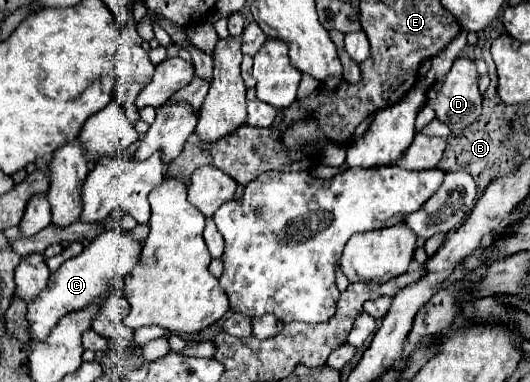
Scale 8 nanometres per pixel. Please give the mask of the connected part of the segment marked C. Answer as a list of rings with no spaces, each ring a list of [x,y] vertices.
[[[115,228],[115,230],[105,230],[79,256],[61,264],[59,270],[51,274],[47,290],[43,290],[43,294],[39,294],[39,298],[35,298],[31,306],[27,306],[29,308],[27,320],[31,324],[31,334],[33,334],[31,342],[45,338],[55,326],[55,322],[59,322],[59,318],[63,318],[65,314],[83,310],[93,300],[107,294],[115,286],[115,282],[123,280],[139,264],[141,248],[143,242],[139,242],[131,232],[123,232]]]

